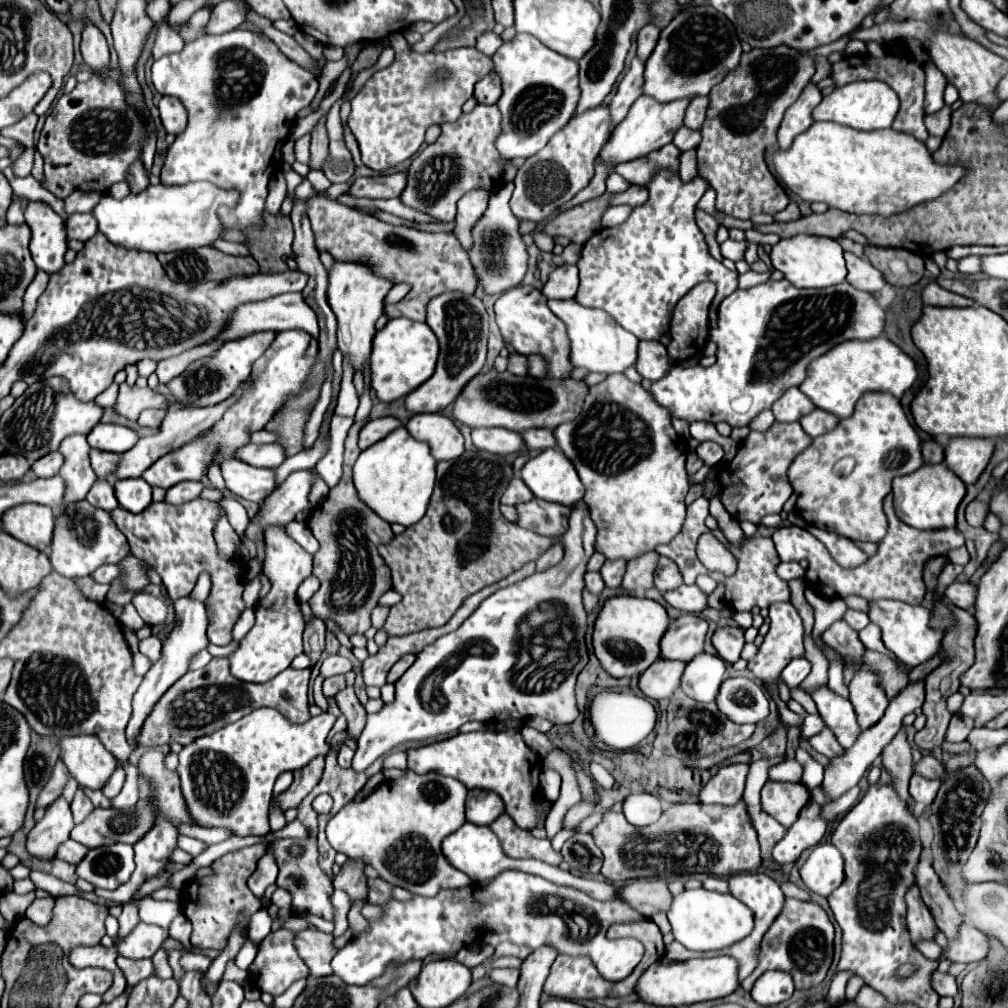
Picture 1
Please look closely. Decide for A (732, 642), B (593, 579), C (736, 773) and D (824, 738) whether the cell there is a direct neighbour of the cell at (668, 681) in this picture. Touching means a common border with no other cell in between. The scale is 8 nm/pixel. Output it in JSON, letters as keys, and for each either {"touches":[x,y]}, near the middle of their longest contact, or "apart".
{"A":"apart","B":"apart","C":"apart","D":"apart"}

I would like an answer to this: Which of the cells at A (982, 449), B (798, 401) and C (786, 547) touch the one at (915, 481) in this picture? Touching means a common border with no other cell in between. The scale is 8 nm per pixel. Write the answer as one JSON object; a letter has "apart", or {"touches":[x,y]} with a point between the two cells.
{"A":{"touches":[954,473]},"B":"apart","C":{"touches":[910,525]}}

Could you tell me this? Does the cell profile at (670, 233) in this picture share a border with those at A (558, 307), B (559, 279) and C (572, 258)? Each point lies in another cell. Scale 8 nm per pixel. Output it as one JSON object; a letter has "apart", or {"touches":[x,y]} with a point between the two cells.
{"A":{"touches":[611,317]},"B":{"touches":[579,280]},"C":{"touches":[579,255]}}

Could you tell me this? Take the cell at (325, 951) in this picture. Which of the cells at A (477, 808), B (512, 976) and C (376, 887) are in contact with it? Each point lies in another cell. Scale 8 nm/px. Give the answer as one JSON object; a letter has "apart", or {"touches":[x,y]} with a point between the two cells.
{"A":"apart","B":"apart","C":"apart"}

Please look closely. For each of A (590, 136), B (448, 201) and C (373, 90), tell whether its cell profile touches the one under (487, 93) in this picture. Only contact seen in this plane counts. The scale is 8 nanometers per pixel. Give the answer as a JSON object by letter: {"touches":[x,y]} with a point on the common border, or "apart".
{"A":"apart","B":{"touches":[486,103]},"C":{"touches":[480,79]}}

